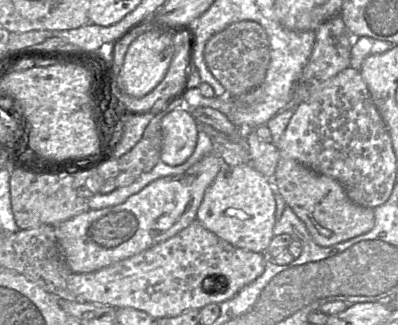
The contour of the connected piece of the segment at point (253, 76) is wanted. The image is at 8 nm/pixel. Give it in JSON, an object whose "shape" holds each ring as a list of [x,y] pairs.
{"shape":[[[254,21],[233,23],[208,40],[204,59],[212,75],[227,91],[227,96],[238,97],[263,83],[270,62],[269,39],[264,28]]]}

